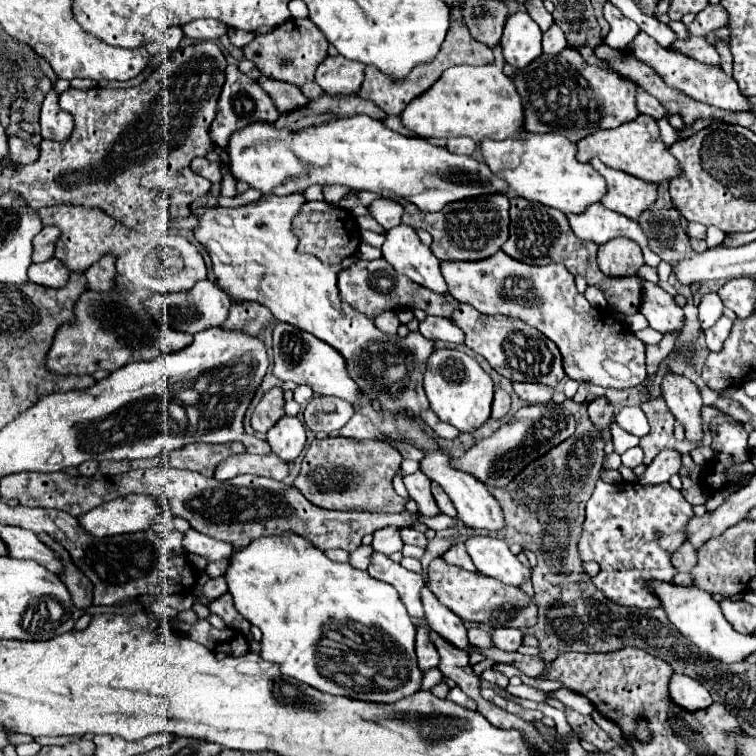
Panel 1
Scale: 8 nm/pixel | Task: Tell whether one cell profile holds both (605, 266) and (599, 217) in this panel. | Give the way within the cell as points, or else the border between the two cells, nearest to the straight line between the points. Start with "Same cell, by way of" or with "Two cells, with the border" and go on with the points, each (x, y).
Two cells, with the border (599, 245), (606, 244), (606, 242), (609, 242), (613, 239), (618, 239), (619, 237), (626, 237), (627, 239), (634, 241), (641, 248), (645, 263)

